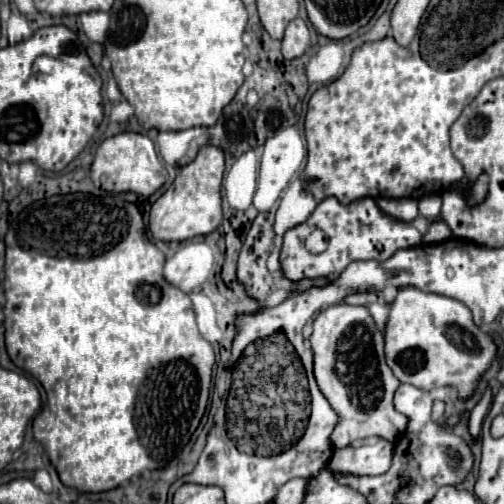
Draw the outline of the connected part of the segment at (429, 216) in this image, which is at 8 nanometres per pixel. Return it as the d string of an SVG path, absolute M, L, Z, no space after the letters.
M426 196L418 202L418 210L426 220L436 220L440 216L440 206L442 206L440 196Z

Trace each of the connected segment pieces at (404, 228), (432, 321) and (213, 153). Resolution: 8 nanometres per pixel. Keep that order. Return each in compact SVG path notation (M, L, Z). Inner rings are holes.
M336 198L322 200L312 216L284 234L282 250L280 250L280 264L290 280L302 278L320 278L320 276L338 276L350 262L354 260L386 260L396 250L412 248L422 242L422 234L410 224L388 216L374 198L360 198L350 204L340 204ZM320 228L328 236L328 248L320 254L312 254L304 248L304 240L310 232Z
M412 286L400 288L398 298L392 302L384 338L388 366L400 382L428 390L452 386L458 390L460 400L472 398L482 374L492 366L498 352L494 338L474 324L468 306Z
M216 146L200 148L194 162L184 166L172 186L152 204L150 232L162 242L182 242L200 234L214 232L222 222L222 176L224 176L224 152Z

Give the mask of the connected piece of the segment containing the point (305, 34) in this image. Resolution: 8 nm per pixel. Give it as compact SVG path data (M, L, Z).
M294 18L284 32L284 40L282 40L282 54L286 60L298 58L302 54L306 54L306 48L310 44L310 32L308 26L302 18Z

